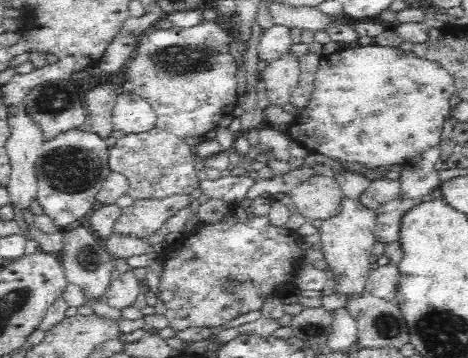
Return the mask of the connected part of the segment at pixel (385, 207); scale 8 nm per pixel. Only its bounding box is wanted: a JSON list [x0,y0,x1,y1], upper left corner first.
[375,196,428,242]

